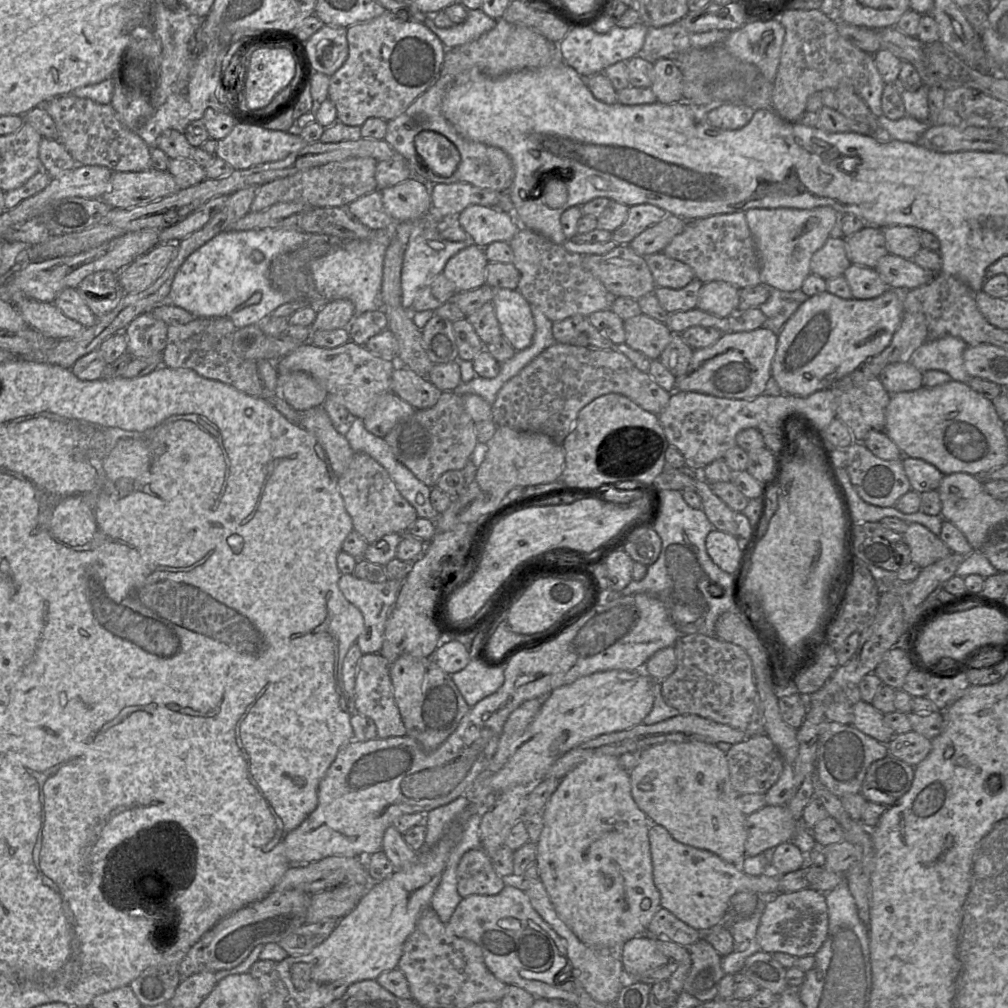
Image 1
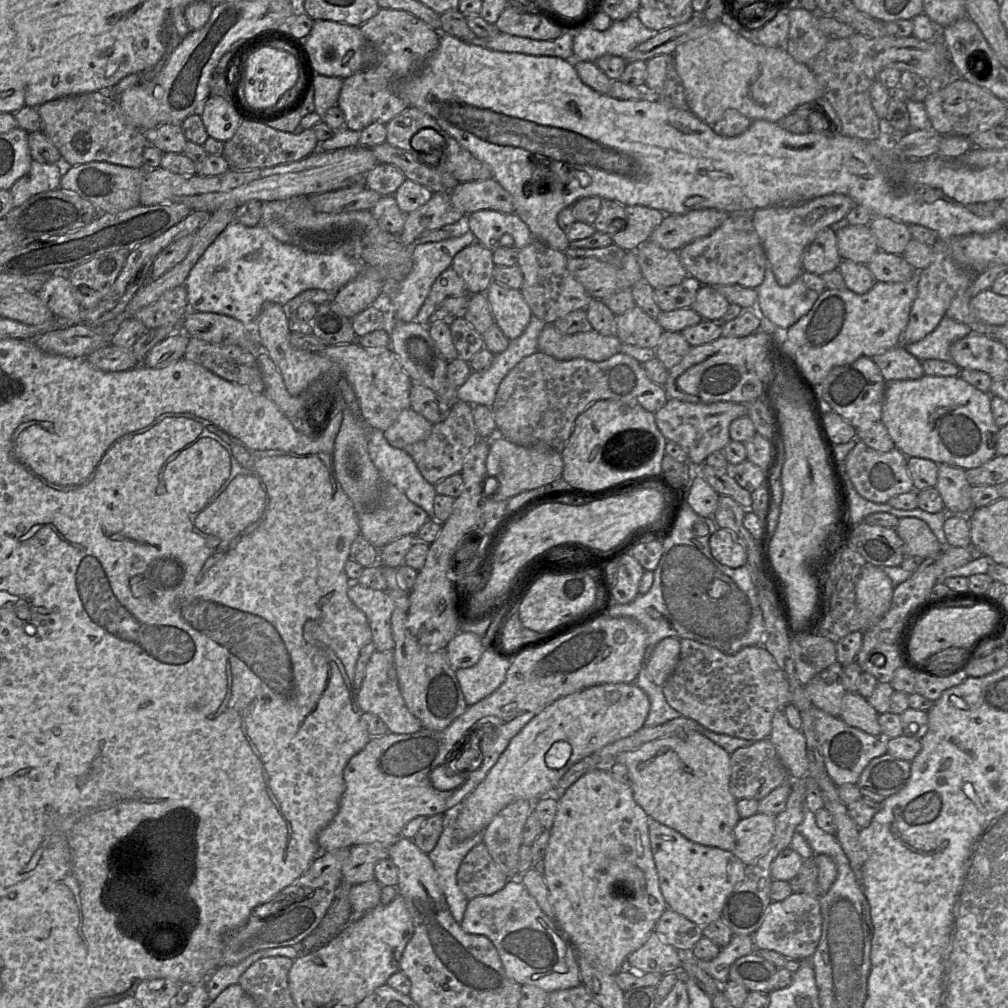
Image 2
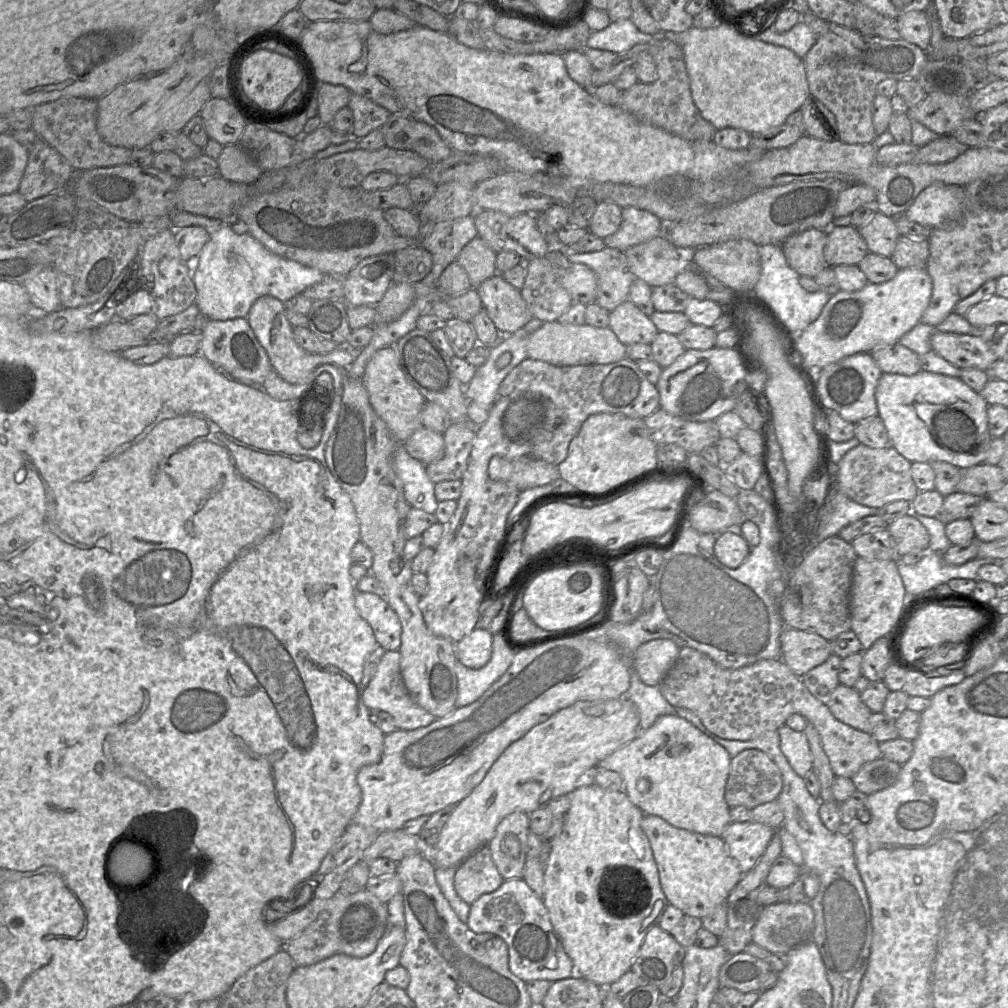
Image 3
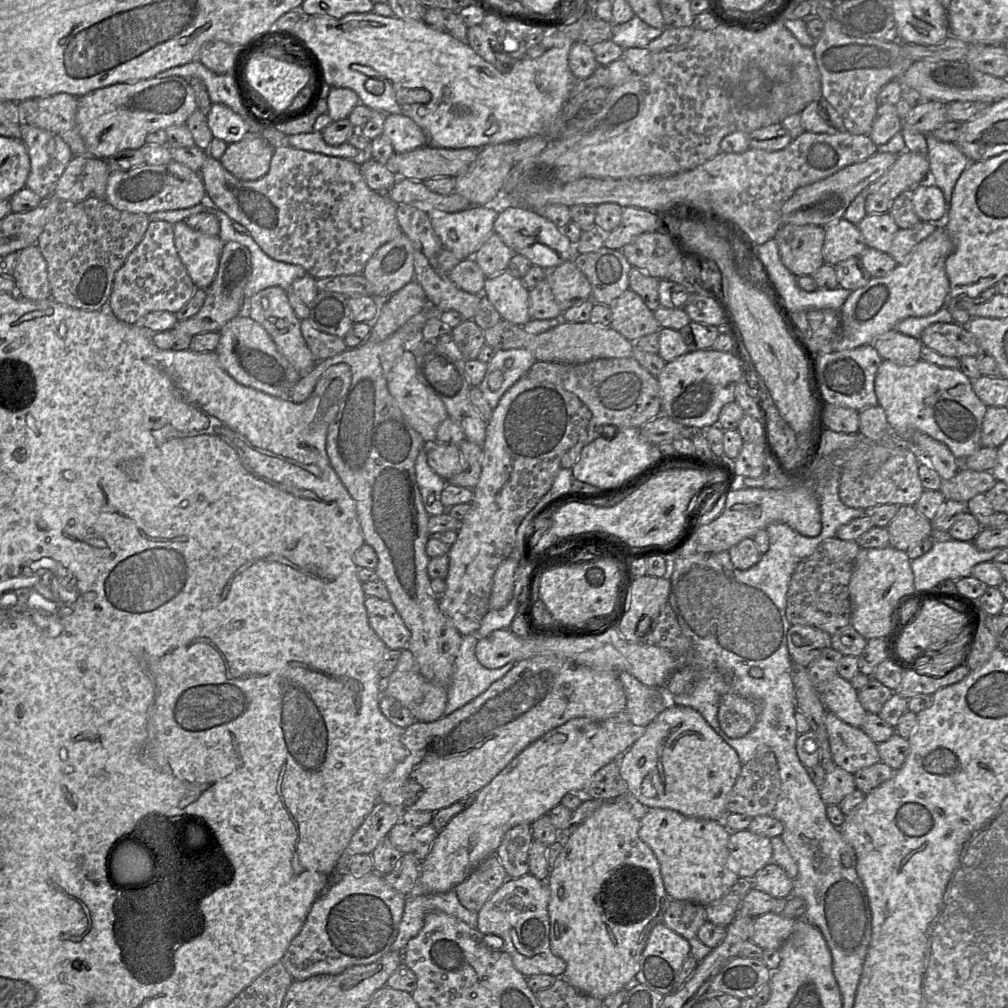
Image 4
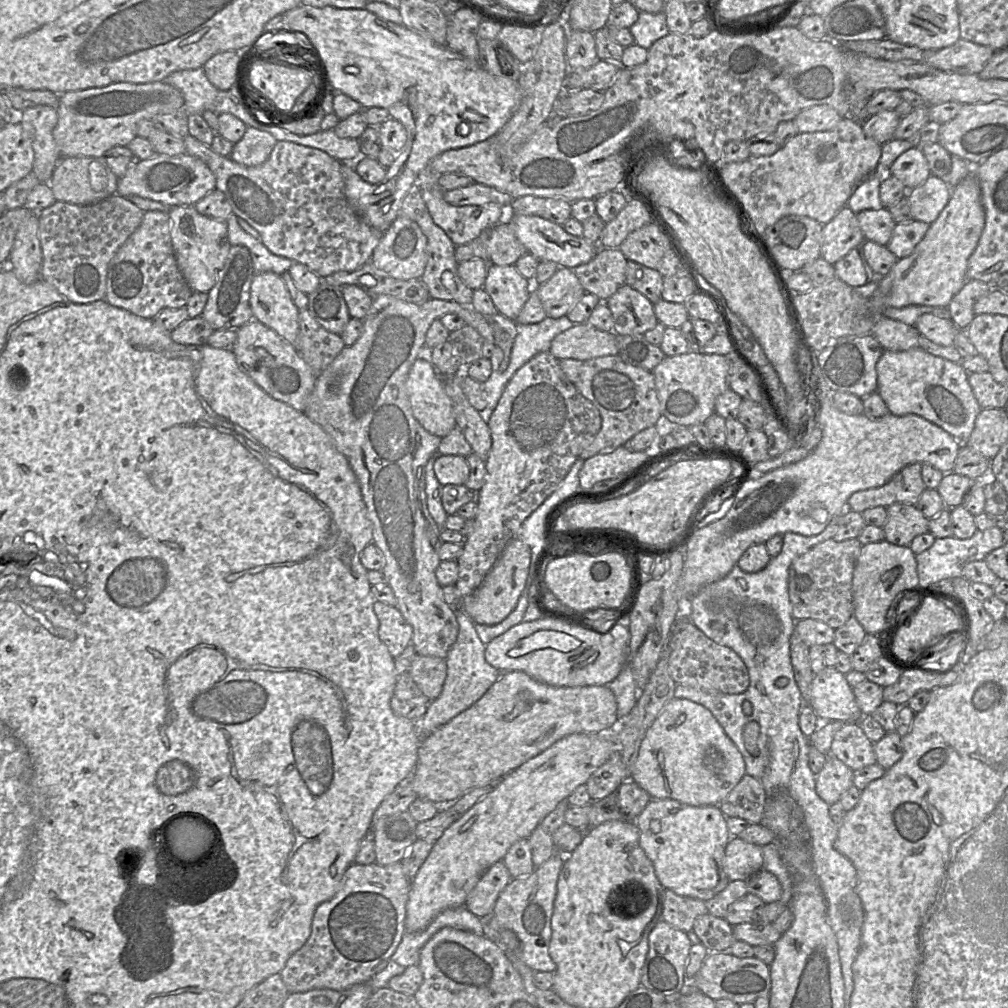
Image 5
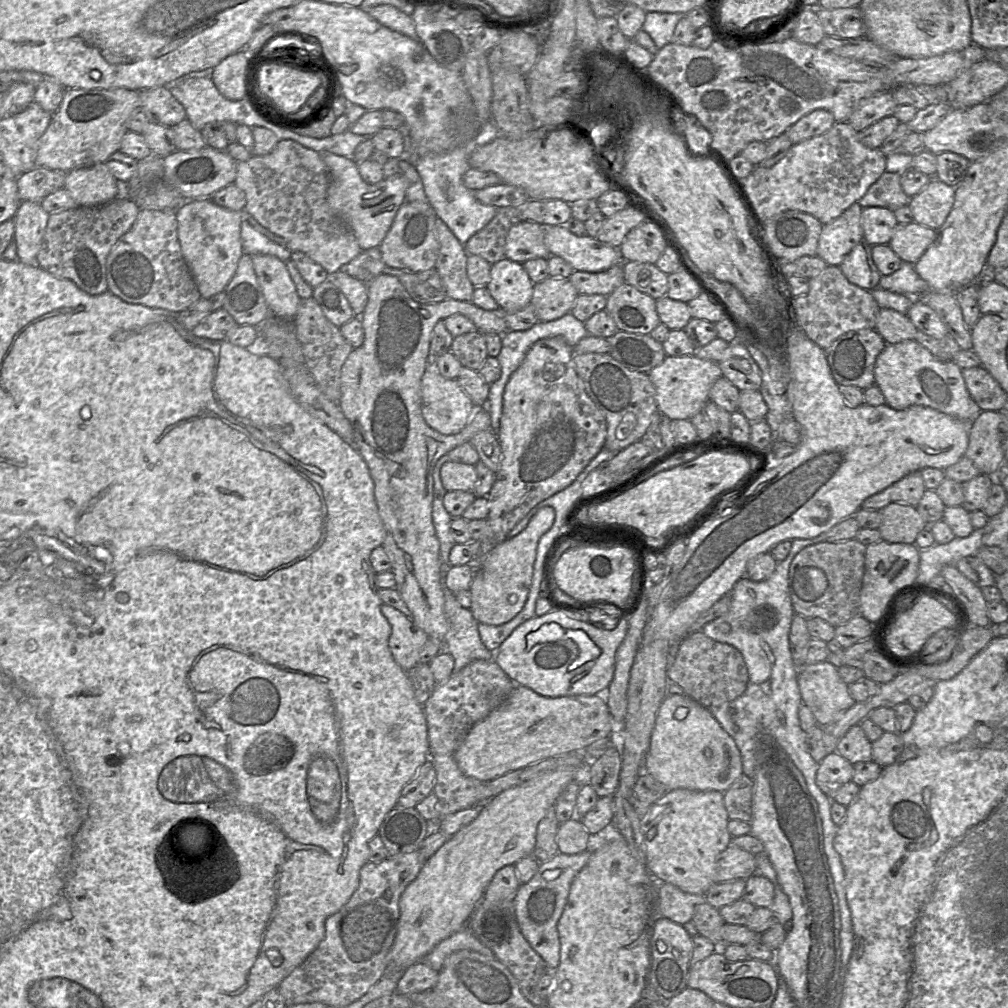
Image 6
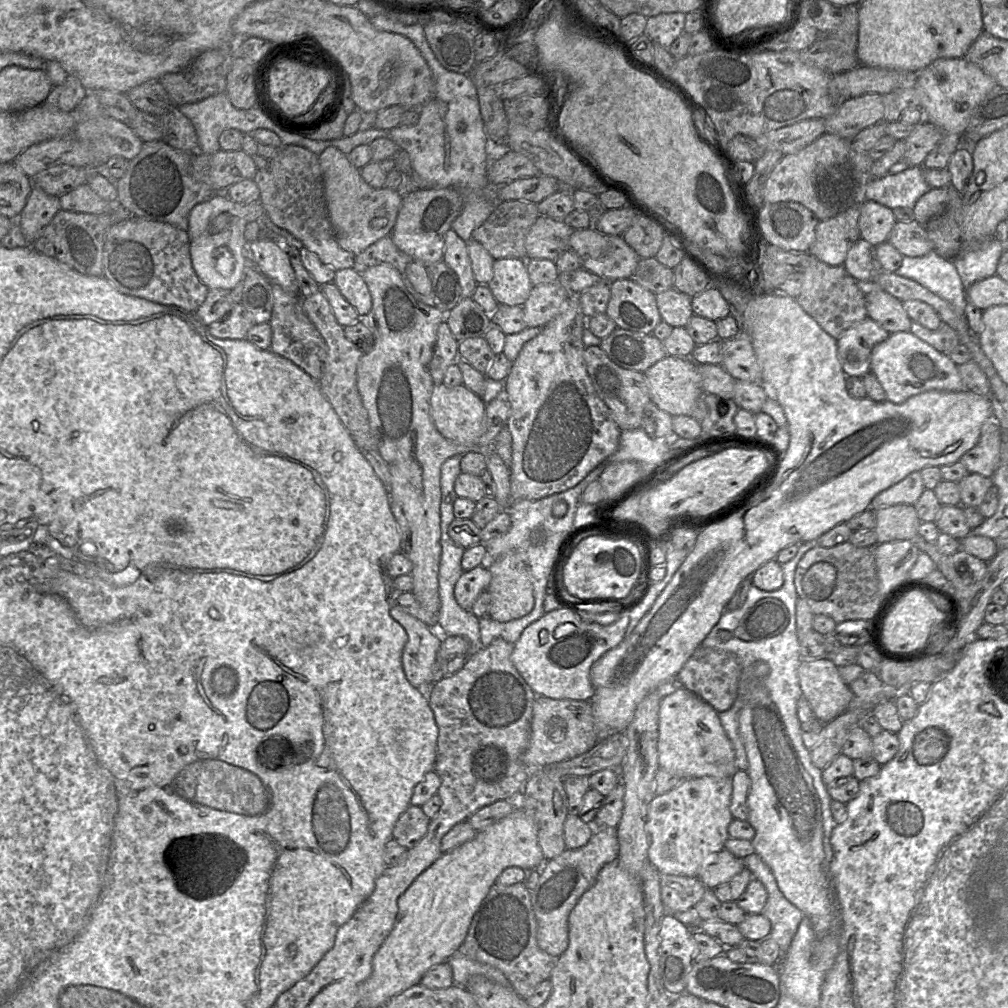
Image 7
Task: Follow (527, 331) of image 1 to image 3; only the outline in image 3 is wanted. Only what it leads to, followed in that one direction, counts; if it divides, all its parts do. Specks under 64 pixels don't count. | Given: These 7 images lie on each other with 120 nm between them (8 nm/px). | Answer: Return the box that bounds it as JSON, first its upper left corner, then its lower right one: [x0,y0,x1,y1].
[478,273,532,335]

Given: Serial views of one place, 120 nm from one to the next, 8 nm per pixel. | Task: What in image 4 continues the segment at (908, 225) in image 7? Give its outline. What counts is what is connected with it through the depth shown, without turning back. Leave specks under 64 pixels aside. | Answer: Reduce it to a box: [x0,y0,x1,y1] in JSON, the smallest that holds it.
[887,222,937,264]

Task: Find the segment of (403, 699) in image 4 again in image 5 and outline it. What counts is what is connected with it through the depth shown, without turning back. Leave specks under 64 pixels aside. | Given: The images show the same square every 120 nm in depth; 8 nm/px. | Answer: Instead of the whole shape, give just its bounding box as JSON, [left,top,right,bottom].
[408,655,447,702]

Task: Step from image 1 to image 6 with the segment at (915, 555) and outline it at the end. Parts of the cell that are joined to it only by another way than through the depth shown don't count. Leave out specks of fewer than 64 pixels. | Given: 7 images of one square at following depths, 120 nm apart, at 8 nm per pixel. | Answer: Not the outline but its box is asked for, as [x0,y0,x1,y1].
[880,503,928,544]

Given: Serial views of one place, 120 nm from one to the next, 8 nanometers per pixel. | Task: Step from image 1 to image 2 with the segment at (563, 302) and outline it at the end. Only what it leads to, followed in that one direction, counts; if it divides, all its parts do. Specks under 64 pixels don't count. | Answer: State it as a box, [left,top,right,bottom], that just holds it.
[517,239,593,324]

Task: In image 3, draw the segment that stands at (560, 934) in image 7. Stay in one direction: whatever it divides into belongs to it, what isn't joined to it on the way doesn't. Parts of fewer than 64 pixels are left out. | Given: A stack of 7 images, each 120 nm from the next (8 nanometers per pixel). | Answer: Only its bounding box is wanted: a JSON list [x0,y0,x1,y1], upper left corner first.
[466,878,575,982]

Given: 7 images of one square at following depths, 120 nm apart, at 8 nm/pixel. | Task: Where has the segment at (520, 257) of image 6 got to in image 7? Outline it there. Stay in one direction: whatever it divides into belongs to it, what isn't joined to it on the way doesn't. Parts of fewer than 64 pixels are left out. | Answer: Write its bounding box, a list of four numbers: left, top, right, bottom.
[525,216,574,261]

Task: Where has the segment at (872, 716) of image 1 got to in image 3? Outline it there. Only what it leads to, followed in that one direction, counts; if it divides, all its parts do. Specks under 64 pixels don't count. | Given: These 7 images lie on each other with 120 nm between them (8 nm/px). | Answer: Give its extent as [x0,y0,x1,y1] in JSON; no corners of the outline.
[828,684,872,734]

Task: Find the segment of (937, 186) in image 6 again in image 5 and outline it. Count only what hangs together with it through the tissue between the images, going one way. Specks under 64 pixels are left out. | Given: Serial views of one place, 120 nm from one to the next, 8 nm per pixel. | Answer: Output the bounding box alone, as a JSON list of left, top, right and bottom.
[907,175,952,225]

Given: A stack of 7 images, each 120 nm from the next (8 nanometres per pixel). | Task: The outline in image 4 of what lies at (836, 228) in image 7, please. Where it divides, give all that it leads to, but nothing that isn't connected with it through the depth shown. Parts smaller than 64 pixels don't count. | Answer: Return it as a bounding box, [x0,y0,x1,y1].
[822,218,867,266]

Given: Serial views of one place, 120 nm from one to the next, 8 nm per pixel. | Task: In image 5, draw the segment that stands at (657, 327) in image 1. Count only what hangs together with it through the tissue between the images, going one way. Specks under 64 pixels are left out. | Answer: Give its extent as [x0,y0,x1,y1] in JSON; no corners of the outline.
[605,283,658,335]

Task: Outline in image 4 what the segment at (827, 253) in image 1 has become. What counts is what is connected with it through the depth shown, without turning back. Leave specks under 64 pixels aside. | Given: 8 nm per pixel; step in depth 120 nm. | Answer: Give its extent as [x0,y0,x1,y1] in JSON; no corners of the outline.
[773,225,825,276]

